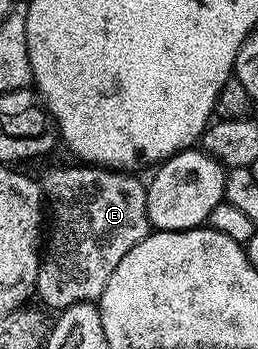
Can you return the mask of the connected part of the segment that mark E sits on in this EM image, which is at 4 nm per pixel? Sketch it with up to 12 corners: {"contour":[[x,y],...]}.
{"contour":[[86,163],[38,178],[35,293],[98,302],[152,232],[138,176]]}

